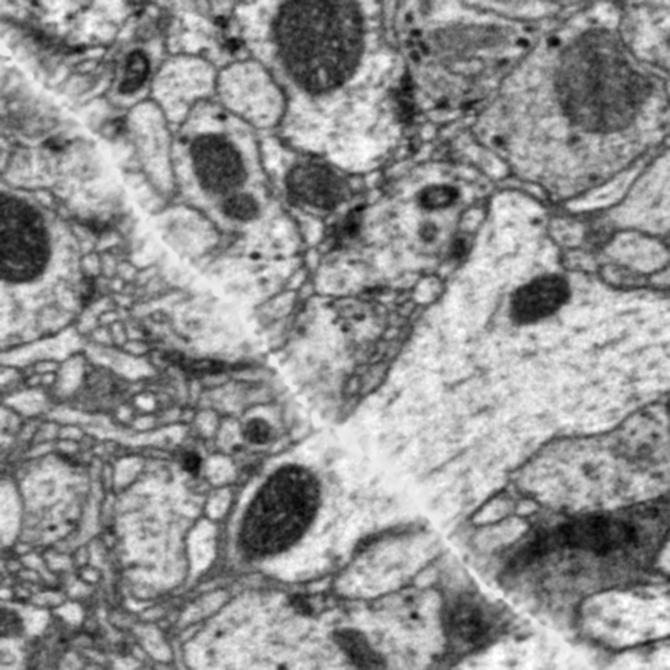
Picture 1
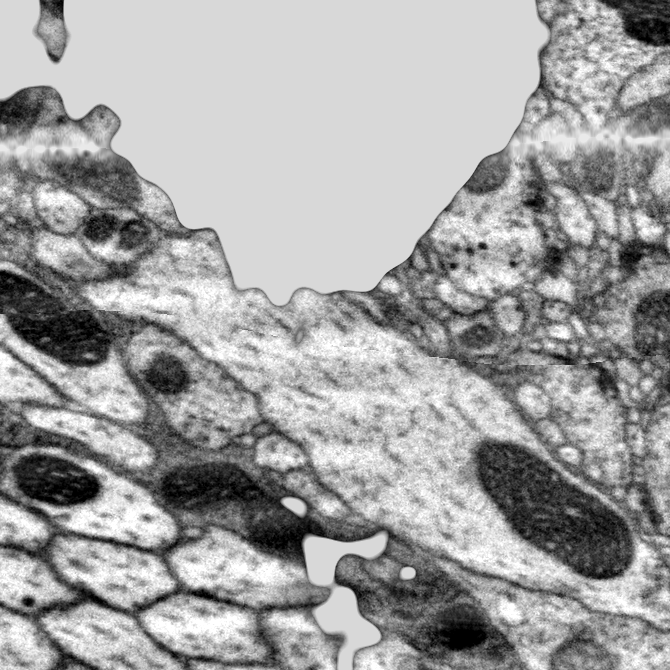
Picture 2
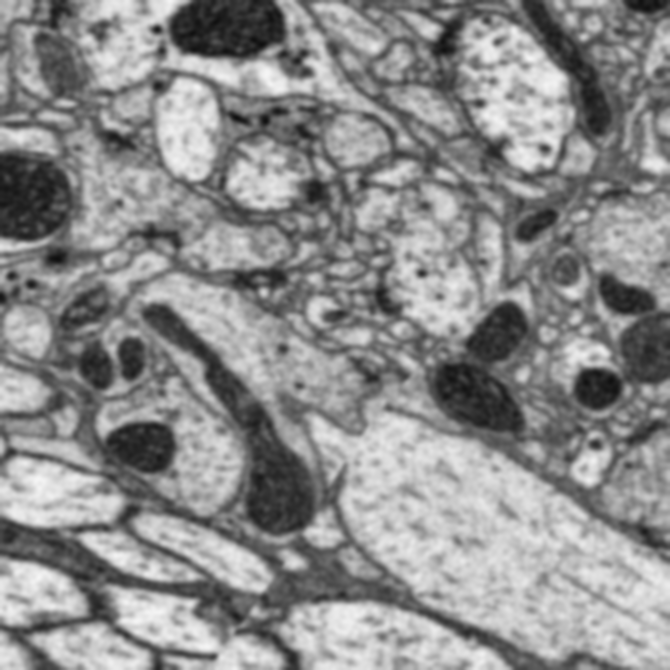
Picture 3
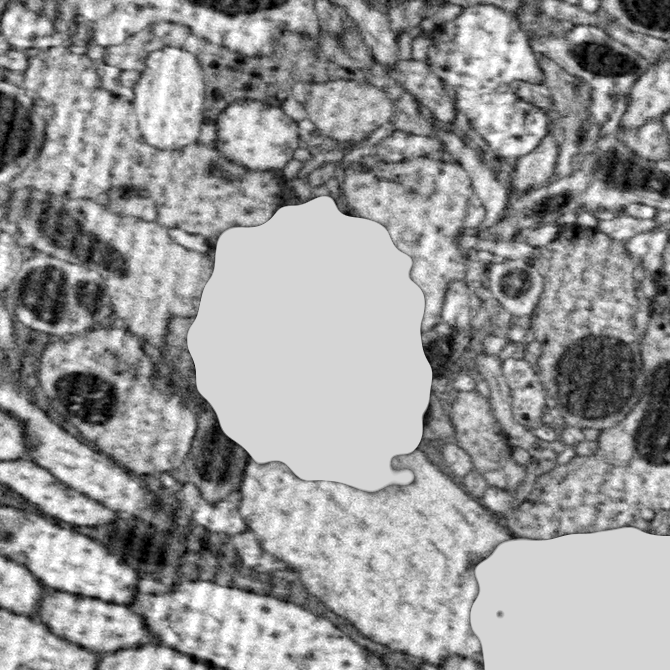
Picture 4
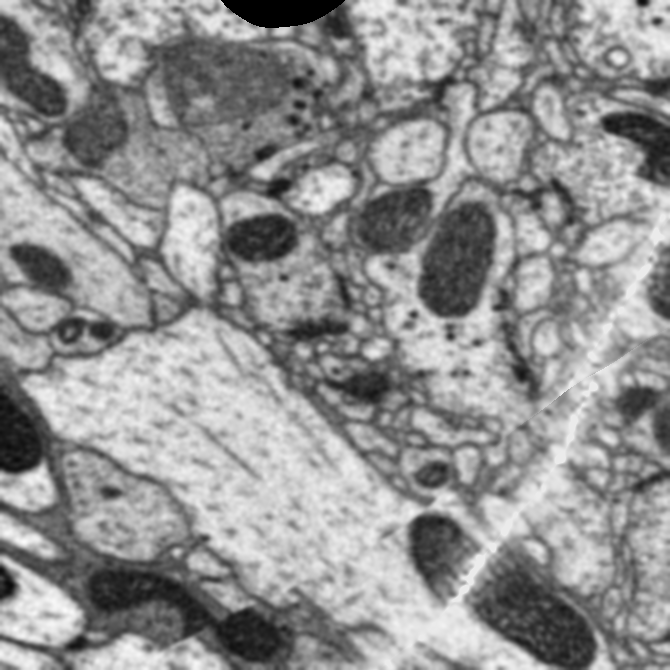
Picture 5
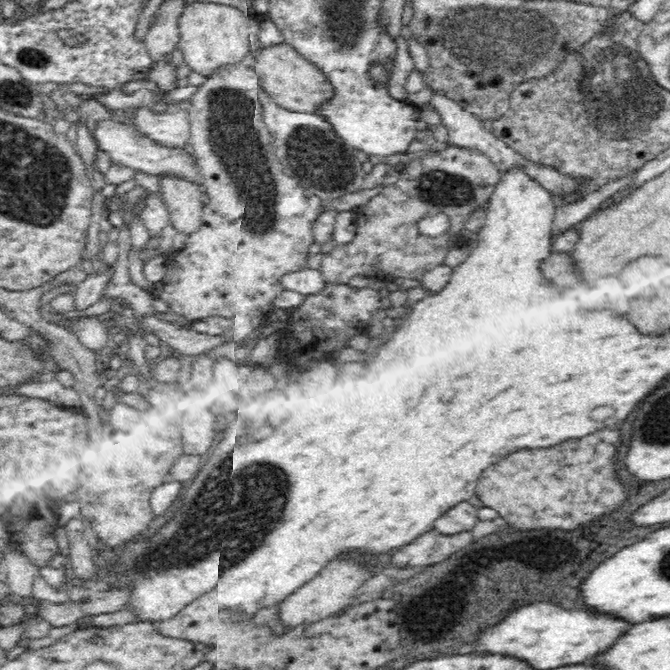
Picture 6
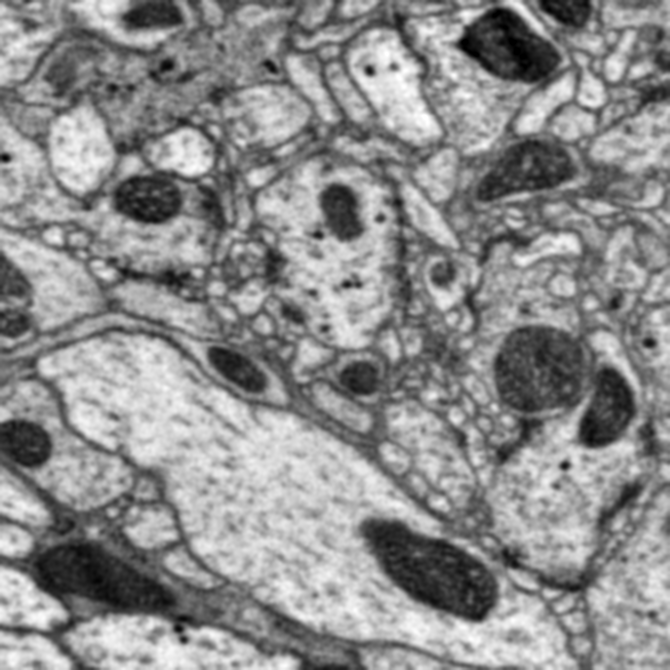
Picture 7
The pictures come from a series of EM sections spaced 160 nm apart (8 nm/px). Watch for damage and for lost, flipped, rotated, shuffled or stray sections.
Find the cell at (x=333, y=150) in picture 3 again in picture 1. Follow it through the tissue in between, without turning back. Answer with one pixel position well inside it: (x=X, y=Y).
(x=244, y=87)

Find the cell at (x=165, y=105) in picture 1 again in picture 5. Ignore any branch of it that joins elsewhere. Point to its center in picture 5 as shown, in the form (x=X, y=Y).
(x=499, y=142)

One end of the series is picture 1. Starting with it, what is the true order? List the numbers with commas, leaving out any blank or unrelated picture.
1, 6, 5, 2, 7, 4, 3

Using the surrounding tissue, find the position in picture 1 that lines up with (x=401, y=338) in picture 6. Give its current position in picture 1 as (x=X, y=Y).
(x=409, y=344)

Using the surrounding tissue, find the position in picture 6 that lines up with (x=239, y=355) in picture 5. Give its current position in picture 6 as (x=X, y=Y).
(x=460, y=307)

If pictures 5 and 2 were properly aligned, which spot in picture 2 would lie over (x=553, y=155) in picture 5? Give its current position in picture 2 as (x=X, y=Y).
(x=563, y=26)

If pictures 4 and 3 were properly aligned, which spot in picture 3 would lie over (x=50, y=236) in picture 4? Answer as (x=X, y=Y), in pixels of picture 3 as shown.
(x=87, y=297)

